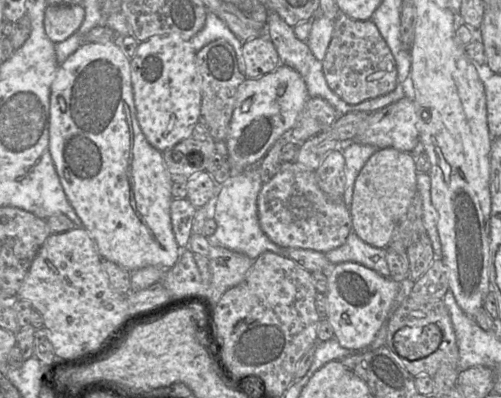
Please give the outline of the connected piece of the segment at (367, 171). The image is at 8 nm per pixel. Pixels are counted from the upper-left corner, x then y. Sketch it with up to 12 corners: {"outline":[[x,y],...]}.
{"outline":[[377,149],[358,174],[352,231],[386,249],[417,193],[411,153]]}

